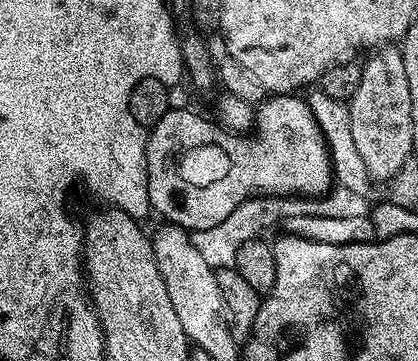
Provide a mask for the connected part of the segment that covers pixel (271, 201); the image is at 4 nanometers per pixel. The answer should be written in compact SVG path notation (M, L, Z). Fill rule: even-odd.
M336 185L324 195L273 195L271 197L253 197L242 201L230 211L226 218L220 219L218 225L201 227L191 236L192 244L202 253L209 265L214 269L233 266L238 257L238 249L246 245L246 241L261 238L267 227L283 224L284 219L295 216L353 218L366 217L374 206L369 196L357 193L354 189Z

